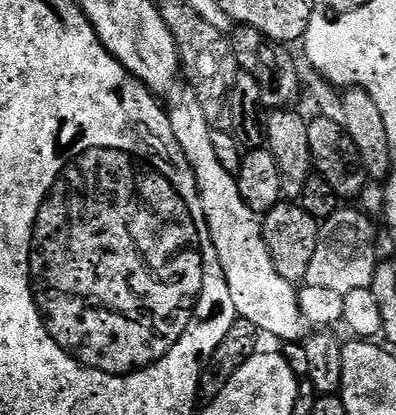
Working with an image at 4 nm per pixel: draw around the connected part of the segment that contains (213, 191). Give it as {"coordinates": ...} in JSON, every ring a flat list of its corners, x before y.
{"coordinates":[[190,85,181,87,170,92,171,104,168,102,165,110,173,125,173,137,177,137,177,145,181,145,195,174,209,225,209,237,213,241,213,249,217,249,217,261,221,261,236,316,249,321,256,332,264,336,272,335,283,343,300,342,308,334,309,324,299,308,296,284,285,281,285,277,277,273,277,265,273,265,273,257,265,245,260,216,245,205,239,192,238,178,227,172,217,159,210,136,213,129,209,121,205,121,205,109,201,109,197,93]]}

